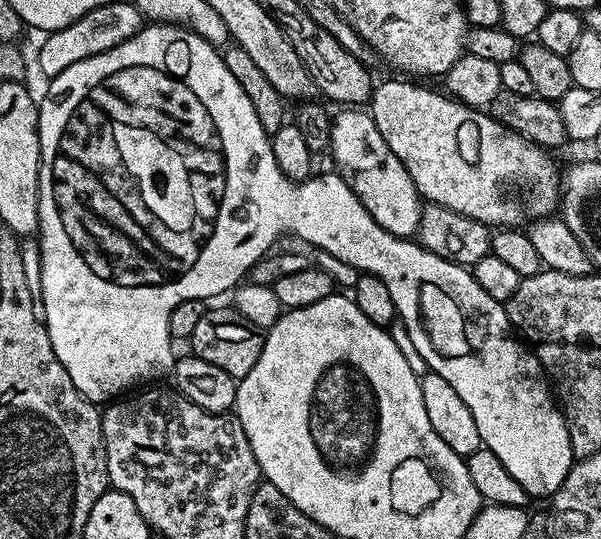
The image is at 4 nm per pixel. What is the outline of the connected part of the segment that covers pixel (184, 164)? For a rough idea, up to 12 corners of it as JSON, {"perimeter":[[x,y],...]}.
{"perimeter":[[222,51],[48,79],[39,306],[89,402],[298,234],[387,284],[530,499],[575,461],[509,313],[292,182]]}

